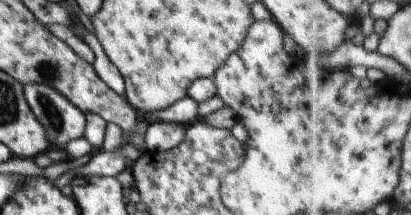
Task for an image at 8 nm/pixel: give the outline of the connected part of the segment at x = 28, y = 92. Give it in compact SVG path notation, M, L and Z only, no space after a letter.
M44 83L23 87L31 111L45 126L51 147L65 149L68 141L84 135L86 115L61 92Z

